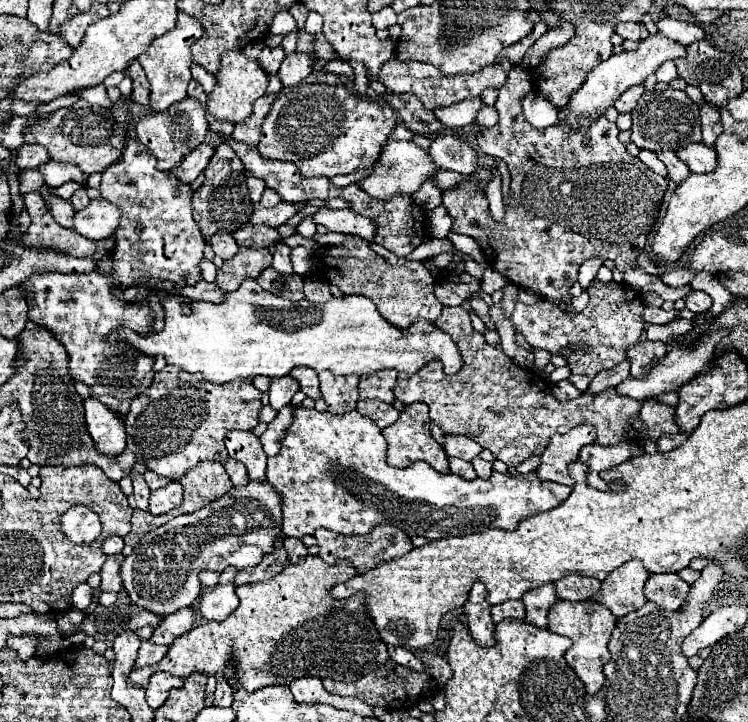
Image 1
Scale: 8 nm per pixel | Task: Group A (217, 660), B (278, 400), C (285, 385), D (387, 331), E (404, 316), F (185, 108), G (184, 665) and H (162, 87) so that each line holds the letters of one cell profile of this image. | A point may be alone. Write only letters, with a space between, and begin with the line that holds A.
A G
B C
D
E
F
H

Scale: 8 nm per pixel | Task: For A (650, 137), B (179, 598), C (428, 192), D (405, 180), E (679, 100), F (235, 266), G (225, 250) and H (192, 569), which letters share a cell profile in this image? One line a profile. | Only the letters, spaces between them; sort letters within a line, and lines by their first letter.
A E
B H
C
D
F
G

